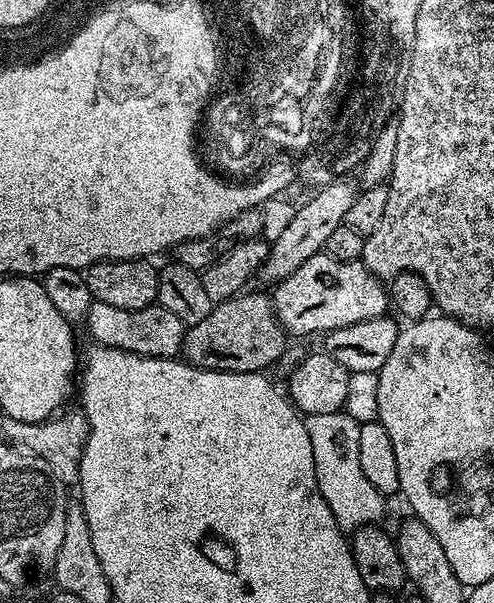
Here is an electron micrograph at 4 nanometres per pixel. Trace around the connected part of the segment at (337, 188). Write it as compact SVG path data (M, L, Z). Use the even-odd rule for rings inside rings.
M337 181L326 186L319 186L314 196L307 201L303 207L299 206L294 212L292 221L288 221L288 229L276 237L276 241L270 244L270 256L264 261L260 270L260 279L269 285L276 285L284 277L288 277L308 257L319 254L325 248L328 237L337 227L343 226L346 221L348 209L352 209L352 201L356 194L356 187L346 183L348 181Z

